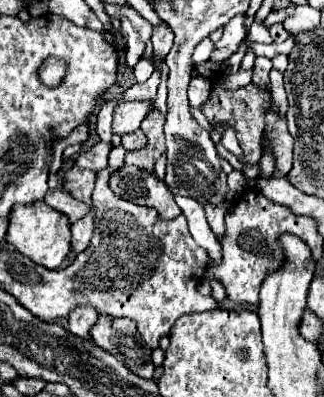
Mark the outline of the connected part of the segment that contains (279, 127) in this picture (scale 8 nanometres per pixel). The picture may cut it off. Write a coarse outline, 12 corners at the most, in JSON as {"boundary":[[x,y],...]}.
{"boundary":[[270,109],[264,135],[276,153],[274,177],[292,169],[294,139]]}

